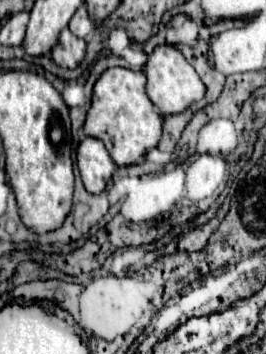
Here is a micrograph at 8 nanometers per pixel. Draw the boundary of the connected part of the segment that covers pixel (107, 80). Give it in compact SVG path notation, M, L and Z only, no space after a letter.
M112 67L104 71L94 85L92 107L84 123L84 133L100 139L118 167L128 167L142 161L150 149L158 147L162 139L162 119L164 117L146 95L146 75L142 71Z

